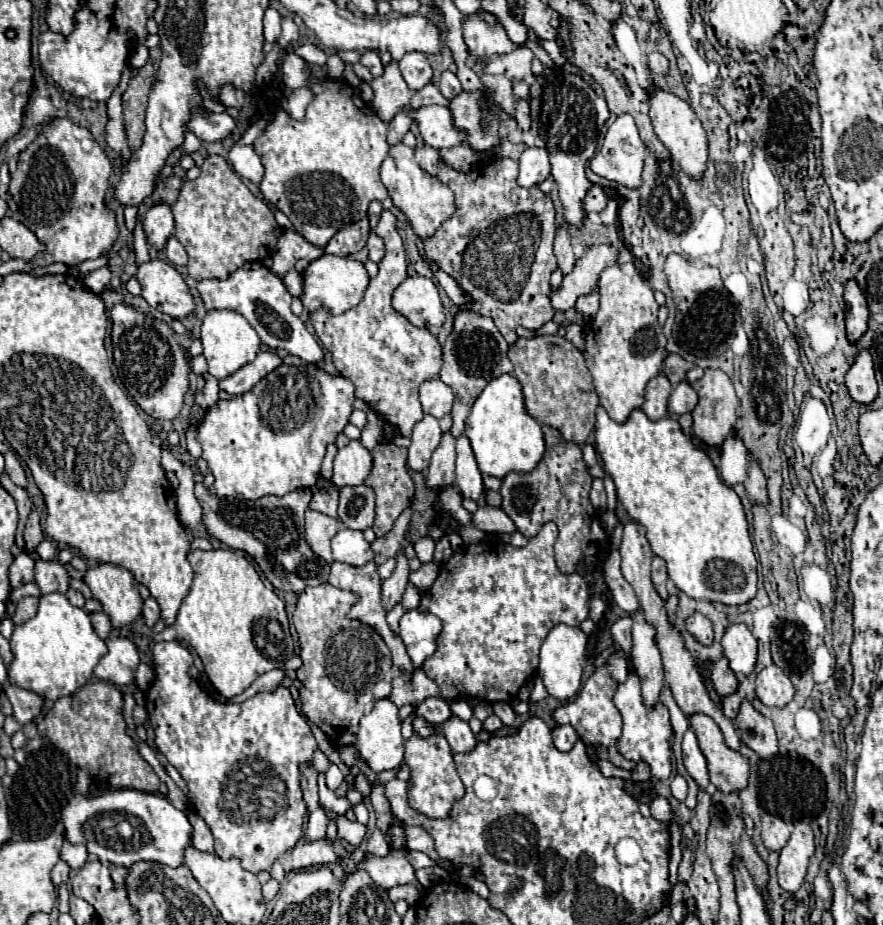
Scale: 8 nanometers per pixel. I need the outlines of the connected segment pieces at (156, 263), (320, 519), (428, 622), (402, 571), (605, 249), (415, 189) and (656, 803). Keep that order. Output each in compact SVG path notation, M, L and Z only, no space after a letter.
M150 260L138 266L136 278L142 284L142 298L162 314L184 320L188 318L196 302L182 278L182 274L164 260Z
M306 510L306 542L312 548L312 552L326 562L332 562L330 552L330 540L340 530L340 522L336 518L330 518L322 512Z
M410 610L400 620L400 638L412 658L412 664L420 668L428 656L436 650L436 636L442 630L440 620L434 614L422 614Z
M398 554L398 566L394 570L394 574L382 582L382 606L386 610L392 610L404 594L404 588L408 584L408 560L404 558L404 554Z
M590 246L584 248L582 258L576 262L574 270L564 276L562 288L552 292L552 306L556 310L566 312L574 308L576 298L586 292L594 292L598 288L598 280L604 268L618 262L618 248L614 246Z
M402 142L390 146L390 152L388 152L386 160L382 162L380 174L382 174L382 182L388 188L390 198L408 216L408 222L412 222L416 236L420 236L422 240L432 236L438 230L438 226L454 214L452 190L446 188L436 176L426 174L414 160L414 150L404 146Z
M664 796L654 798L652 804L650 804L650 810L652 810L652 816L654 818L670 824L670 820L672 820L672 806L670 806L670 802Z

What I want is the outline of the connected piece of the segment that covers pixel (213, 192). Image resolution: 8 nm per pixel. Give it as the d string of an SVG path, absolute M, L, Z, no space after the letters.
M208 156L202 164L202 172L196 180L186 180L178 200L172 204L174 214L174 236L180 240L180 244L188 252L188 274L194 280L206 280L206 278L218 278L224 280L230 274L234 274L238 268L242 268L246 262L264 260L276 252L276 242L282 236L282 228L276 224L272 210L268 204L260 198L256 198L248 186L236 176L236 172L230 168L230 164L222 156Z

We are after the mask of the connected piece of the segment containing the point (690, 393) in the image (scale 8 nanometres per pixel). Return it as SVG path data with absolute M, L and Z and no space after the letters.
M682 380L680 384L674 386L674 390L668 398L668 412L672 416L680 416L680 414L692 412L696 404L698 404L698 396L696 396L694 388L686 380Z

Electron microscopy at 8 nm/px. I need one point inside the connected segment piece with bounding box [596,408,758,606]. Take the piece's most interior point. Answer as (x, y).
(669, 484)

